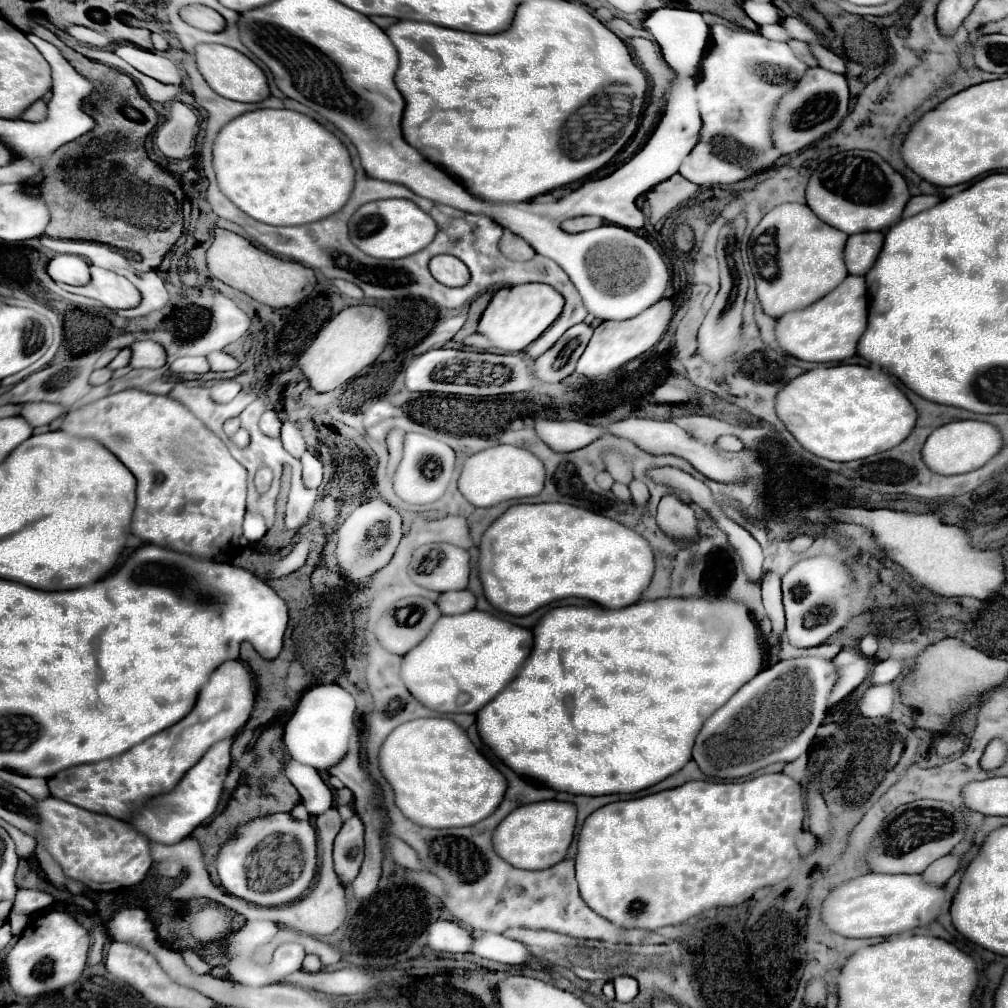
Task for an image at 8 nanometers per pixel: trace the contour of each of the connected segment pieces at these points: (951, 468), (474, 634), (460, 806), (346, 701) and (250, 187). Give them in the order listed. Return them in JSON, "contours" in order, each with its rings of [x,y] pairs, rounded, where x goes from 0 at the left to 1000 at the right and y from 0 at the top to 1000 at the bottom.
{"contours":[[[[954,417],[954,419],[940,419],[933,425],[929,425],[915,442],[915,458],[929,470],[935,472],[946,472],[946,470],[958,470],[962,466],[968,466],[978,460],[986,450],[990,450],[994,442],[992,429],[980,421],[970,417]]],[[[466,605],[452,611],[437,611],[425,631],[399,651],[397,671],[405,687],[423,702],[438,708],[470,708],[510,673],[526,645],[526,625],[484,607]]],[[[444,712],[401,716],[381,734],[375,756],[379,770],[391,784],[397,806],[423,821],[468,819],[486,810],[502,786],[502,772],[470,742],[462,726]]],[[[313,679],[300,687],[292,708],[282,720],[282,740],[288,750],[313,764],[325,764],[343,748],[347,726],[351,724],[351,692],[333,679]]],[[[250,109],[216,131],[210,143],[216,185],[240,210],[270,224],[313,220],[339,206],[351,187],[343,145],[319,123],[292,109]]]]}

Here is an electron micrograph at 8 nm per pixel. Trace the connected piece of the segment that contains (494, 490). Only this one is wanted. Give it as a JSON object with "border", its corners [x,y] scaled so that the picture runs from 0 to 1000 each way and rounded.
{"border":[[[488,442],[460,456],[458,470],[454,474],[454,486],[466,500],[484,504],[500,496],[536,490],[540,484],[540,470],[538,458],[528,448],[514,442]]]}

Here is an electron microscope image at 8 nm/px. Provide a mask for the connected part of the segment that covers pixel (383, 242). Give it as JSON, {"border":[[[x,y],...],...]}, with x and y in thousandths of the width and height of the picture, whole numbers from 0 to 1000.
{"border":[[[373,198],[357,204],[347,220],[347,238],[353,246],[369,256],[401,256],[407,254],[431,238],[433,220],[427,212],[419,210],[409,198]]]}

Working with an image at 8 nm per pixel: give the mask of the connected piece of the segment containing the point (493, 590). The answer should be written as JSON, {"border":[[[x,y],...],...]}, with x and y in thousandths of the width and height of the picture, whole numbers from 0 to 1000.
{"border":[[[510,500],[480,526],[474,546],[474,571],[482,595],[510,611],[563,591],[619,603],[635,593],[649,569],[647,544],[635,530],[565,500]]]}

